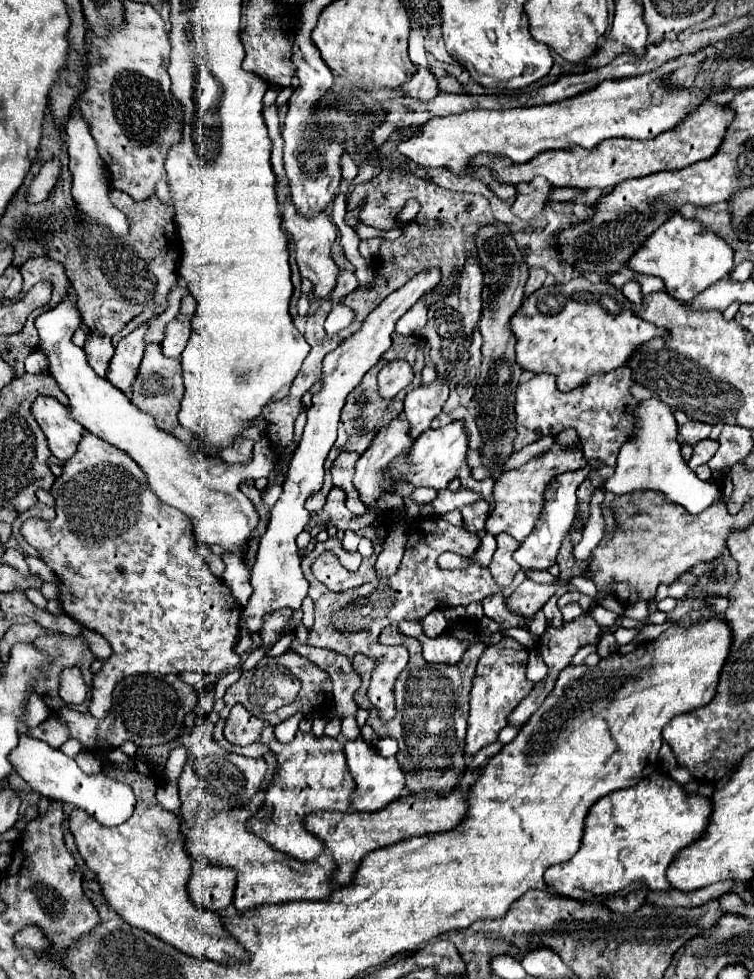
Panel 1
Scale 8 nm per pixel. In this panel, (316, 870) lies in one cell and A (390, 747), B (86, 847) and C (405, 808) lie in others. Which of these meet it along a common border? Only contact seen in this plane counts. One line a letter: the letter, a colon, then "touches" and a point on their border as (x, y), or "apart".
A: apart
B: touches (183, 842)
C: touches (335, 866)

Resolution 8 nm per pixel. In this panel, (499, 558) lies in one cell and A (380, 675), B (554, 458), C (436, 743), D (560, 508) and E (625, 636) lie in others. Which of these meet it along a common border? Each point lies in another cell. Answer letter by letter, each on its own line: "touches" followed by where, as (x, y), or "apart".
A: touches (494, 579)
B: touches (509, 535)
C: apart
D: touches (515, 561)
E: apart

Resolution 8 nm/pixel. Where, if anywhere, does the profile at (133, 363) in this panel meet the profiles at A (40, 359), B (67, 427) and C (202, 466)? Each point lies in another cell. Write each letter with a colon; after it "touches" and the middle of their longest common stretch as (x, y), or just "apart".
A: apart
B: apart
C: touches (116, 386)

